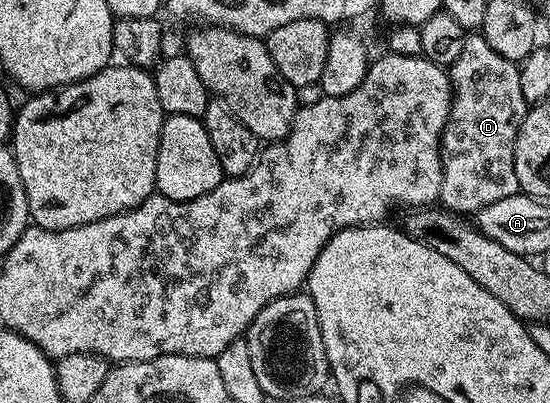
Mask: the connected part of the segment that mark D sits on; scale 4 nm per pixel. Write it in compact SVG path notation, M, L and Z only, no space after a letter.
M471 33L463 40L463 49L455 62L450 64L451 90L453 100L451 118L443 131L441 150L443 153L443 181L438 202L448 211L455 211L464 217L474 216L485 205L493 205L505 197L520 194L515 168L515 142L527 116L529 105L525 93L521 93L521 77L516 63L501 57L481 33Z

